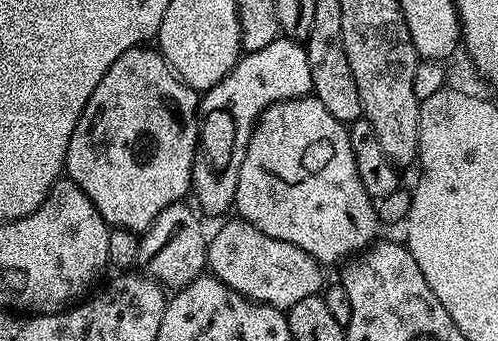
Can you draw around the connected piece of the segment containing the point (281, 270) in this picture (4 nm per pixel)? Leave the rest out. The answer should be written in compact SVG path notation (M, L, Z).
M241 220L226 222L209 239L206 247L206 264L209 273L219 278L225 286L232 288L238 294L252 302L263 302L266 306L274 306L283 312L290 309L292 304L304 300L304 296L312 296L321 291L323 267L304 248L296 248L296 244L288 244L284 240L276 240L272 236L264 236L252 224Z

